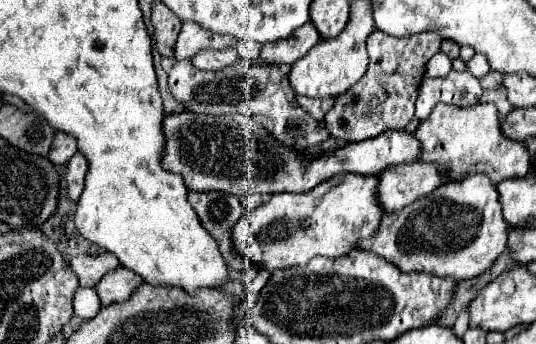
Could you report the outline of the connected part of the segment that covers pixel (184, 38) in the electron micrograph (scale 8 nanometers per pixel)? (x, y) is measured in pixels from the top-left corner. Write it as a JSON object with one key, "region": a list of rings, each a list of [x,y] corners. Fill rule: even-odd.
{"region":[[[183,22],[181,32],[177,36],[175,48],[173,48],[173,58],[179,60],[189,60],[191,56],[195,56],[199,50],[205,48],[225,48],[231,46],[235,40],[229,36],[221,36],[221,34],[213,34],[209,30],[199,28],[199,24],[193,22]]]}

